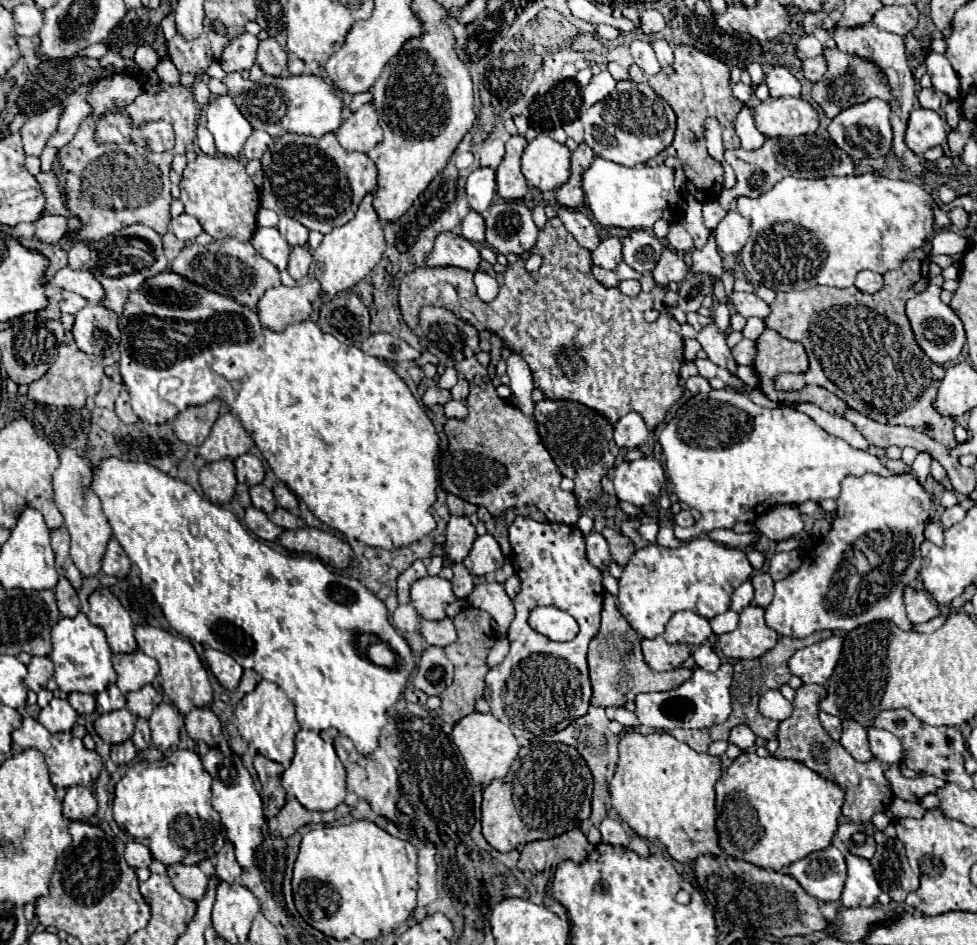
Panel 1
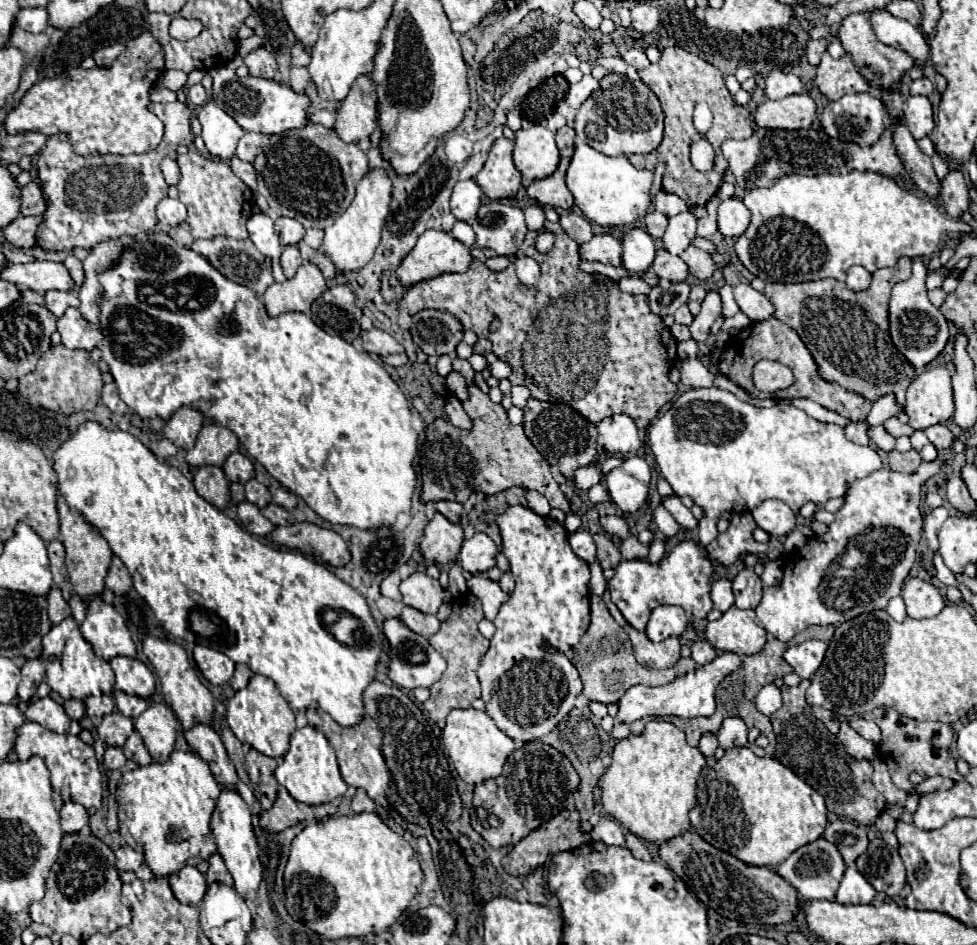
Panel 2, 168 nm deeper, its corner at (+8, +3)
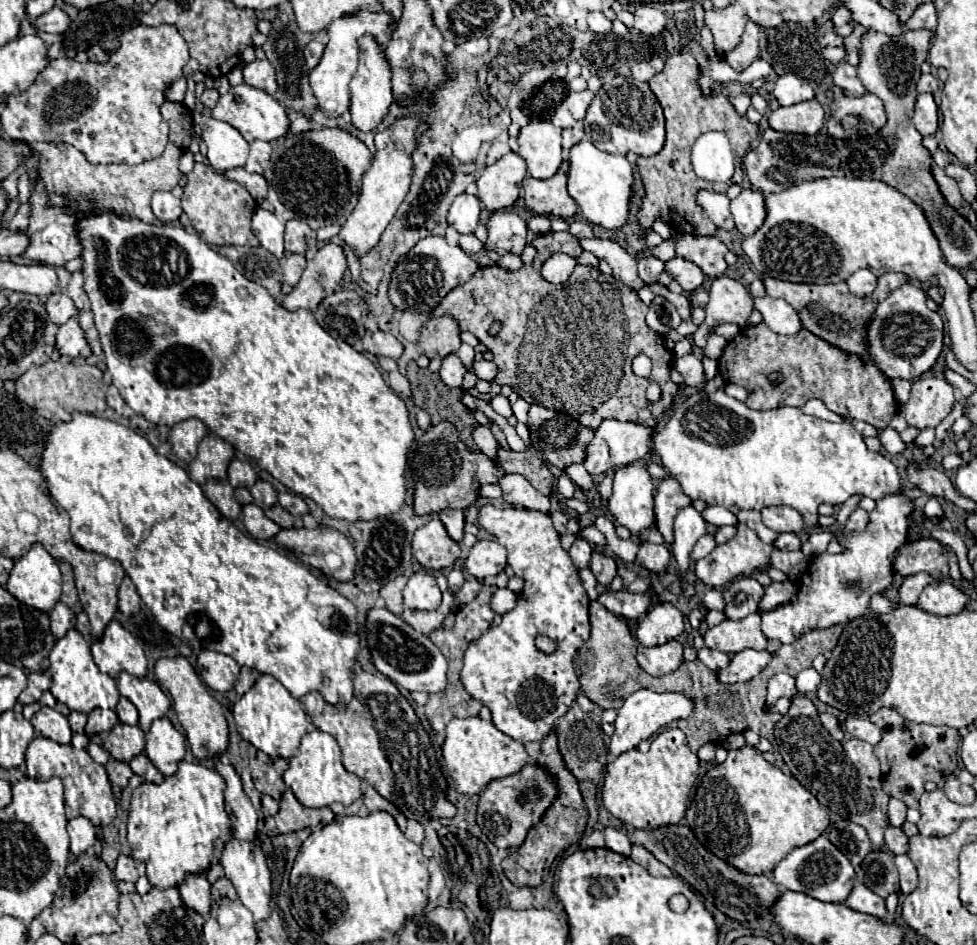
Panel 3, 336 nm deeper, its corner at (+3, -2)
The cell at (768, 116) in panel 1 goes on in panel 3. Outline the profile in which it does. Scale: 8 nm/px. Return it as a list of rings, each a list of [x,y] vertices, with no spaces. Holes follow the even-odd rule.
[[[807,100],[787,108],[777,108],[769,116],[769,126],[777,132],[817,134],[823,126],[825,112],[817,100]]]

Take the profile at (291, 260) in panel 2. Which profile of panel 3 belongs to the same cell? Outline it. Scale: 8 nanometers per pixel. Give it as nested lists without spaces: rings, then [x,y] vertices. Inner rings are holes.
[[[287,254],[287,258],[283,260],[283,276],[289,286],[295,286],[299,282],[303,270],[305,270],[305,256],[303,254]]]

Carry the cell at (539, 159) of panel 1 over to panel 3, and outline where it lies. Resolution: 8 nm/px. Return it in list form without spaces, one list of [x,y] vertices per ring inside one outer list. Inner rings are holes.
[[[529,122],[519,132],[519,156],[527,162],[527,172],[533,178],[551,178],[561,164],[561,128],[555,128],[551,122]]]

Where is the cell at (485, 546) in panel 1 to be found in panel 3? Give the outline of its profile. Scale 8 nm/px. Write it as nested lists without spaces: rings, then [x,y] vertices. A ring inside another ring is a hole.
[[[479,540],[467,560],[465,568],[471,576],[483,580],[487,576],[497,576],[507,566],[507,550],[495,540]]]

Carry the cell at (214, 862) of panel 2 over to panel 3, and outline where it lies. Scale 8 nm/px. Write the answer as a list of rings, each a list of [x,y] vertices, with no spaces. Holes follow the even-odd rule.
[[[219,878],[219,880],[211,886],[211,896],[213,896],[215,900],[219,900],[219,898],[231,898],[231,900],[235,900],[235,898],[237,898],[237,892],[235,892],[233,884],[231,884],[227,878]]]

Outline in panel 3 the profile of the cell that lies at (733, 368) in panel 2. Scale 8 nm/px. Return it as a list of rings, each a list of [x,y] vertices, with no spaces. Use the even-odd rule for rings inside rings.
[[[765,322],[743,328],[723,350],[719,360],[719,374],[725,382],[743,386],[749,392],[747,406],[753,410],[771,410],[779,406],[803,406],[809,398],[819,398],[823,404],[843,416],[869,422],[877,428],[887,428],[897,414],[897,400],[893,396],[891,380],[873,364],[861,364],[857,356],[845,356],[841,348],[825,344],[809,330],[797,336],[775,334]],[[769,374],[783,374],[781,382],[769,382]]]

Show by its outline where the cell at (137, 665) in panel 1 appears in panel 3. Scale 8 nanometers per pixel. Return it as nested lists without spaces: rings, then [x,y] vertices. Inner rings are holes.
[[[121,672],[117,678],[117,688],[119,694],[129,698],[139,710],[139,728],[143,732],[149,730],[153,720],[165,716],[171,706],[171,700],[163,694],[163,690],[147,678],[135,678],[127,672]]]

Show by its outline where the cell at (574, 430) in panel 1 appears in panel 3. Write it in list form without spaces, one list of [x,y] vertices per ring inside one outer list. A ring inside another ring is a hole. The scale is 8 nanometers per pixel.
[[[533,404],[531,410],[529,410],[527,426],[529,426],[529,434],[531,434],[531,444],[543,454],[543,458],[549,464],[553,464],[553,466],[557,466],[557,468],[563,470],[569,464],[575,464],[575,462],[585,460],[585,448],[587,448],[587,444],[593,438],[593,430],[581,426],[571,416]]]

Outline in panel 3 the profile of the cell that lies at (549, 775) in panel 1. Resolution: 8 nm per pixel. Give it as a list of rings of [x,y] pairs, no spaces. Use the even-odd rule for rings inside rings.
[[[527,764],[521,772],[493,780],[487,784],[479,798],[477,808],[477,824],[481,826],[483,834],[497,846],[497,848],[519,848],[533,824],[541,820],[545,810],[557,796],[557,788],[553,776],[543,770],[541,766]]]

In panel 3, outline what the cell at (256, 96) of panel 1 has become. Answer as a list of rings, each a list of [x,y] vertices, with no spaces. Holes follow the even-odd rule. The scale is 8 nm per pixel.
[[[247,84],[229,88],[229,90],[219,98],[217,106],[211,110],[211,118],[223,120],[223,122],[231,124],[233,128],[237,128],[247,142],[253,142],[253,140],[271,142],[271,140],[277,140],[277,138],[285,136],[285,132],[287,132],[287,128],[289,128],[287,110],[285,110],[273,96],[269,96],[267,92],[257,90],[257,88],[253,88],[253,86],[247,86]]]

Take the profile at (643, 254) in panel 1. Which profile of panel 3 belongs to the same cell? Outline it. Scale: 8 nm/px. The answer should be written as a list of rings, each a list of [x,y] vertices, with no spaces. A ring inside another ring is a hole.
[[[653,256],[639,260],[639,276],[641,276],[641,280],[645,284],[657,282],[659,280],[659,274],[663,272],[663,268],[665,268],[665,264],[661,260],[653,258]]]

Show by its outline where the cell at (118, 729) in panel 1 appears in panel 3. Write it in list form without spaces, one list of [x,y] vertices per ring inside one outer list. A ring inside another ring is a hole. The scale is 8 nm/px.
[[[117,724],[111,732],[103,736],[103,748],[121,762],[133,760],[133,756],[145,750],[145,734],[139,726]]]

